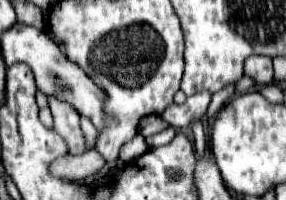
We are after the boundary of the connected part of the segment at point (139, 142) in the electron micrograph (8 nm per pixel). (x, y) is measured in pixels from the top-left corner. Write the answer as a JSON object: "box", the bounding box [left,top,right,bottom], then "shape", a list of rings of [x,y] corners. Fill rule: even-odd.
{"box":[120,134,148,162],"shape":[[[138,134],[134,140],[130,140],[130,144],[126,142],[126,146],[120,150],[120,158],[122,158],[124,162],[132,162],[132,160],[140,158],[140,156],[142,156],[146,150],[148,150],[146,138]]]}

